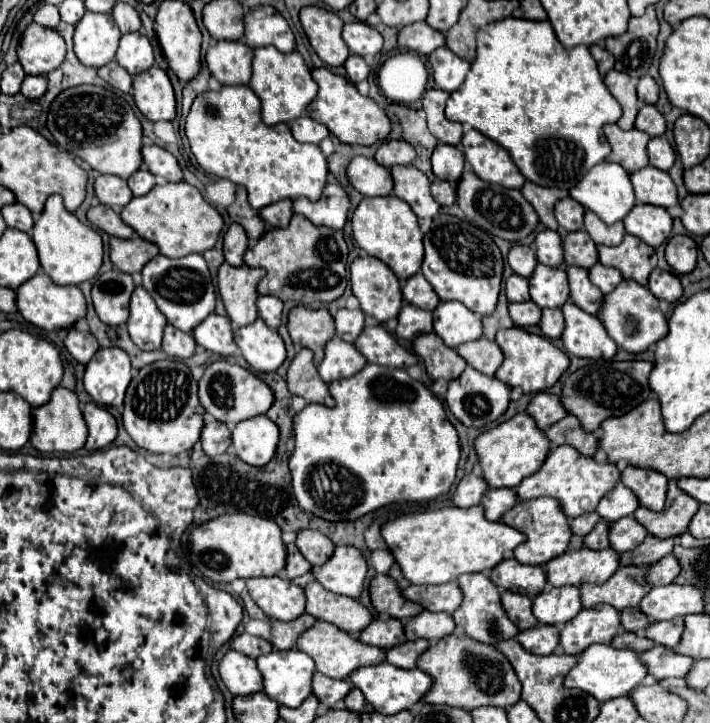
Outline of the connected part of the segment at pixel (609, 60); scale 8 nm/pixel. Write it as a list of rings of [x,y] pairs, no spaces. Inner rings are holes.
[[[592,45],[592,47],[590,47],[590,53],[592,53],[592,57],[596,59],[598,71],[600,71],[602,75],[606,75],[606,73],[614,67],[614,57],[612,57],[602,45]]]

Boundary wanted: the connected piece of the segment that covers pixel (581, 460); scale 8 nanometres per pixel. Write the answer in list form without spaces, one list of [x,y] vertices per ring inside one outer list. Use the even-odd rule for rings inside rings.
[[[570,445],[554,447],[552,453],[546,457],[544,465],[530,477],[526,477],[520,487],[516,489],[520,501],[536,499],[536,497],[554,497],[562,503],[566,517],[574,519],[578,515],[596,511],[596,505],[604,497],[604,493],[610,493],[612,487],[620,481],[620,469],[618,465],[612,465],[610,461],[596,461],[594,457],[584,457],[576,453]]]

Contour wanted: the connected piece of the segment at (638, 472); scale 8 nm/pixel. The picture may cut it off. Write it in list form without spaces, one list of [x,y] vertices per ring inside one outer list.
[[[626,465],[622,471],[622,483],[636,493],[640,505],[652,511],[664,509],[668,489],[668,479],[664,475],[654,473],[654,469],[636,469],[636,465]]]

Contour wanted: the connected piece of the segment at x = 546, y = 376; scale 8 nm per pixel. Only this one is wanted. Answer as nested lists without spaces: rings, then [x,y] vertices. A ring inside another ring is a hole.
[[[520,327],[504,329],[496,333],[496,343],[500,345],[504,353],[504,363],[496,371],[496,377],[504,381],[510,387],[520,387],[524,393],[540,393],[552,387],[560,375],[568,369],[568,355],[560,351],[556,345],[552,345],[546,337],[528,333]]]

